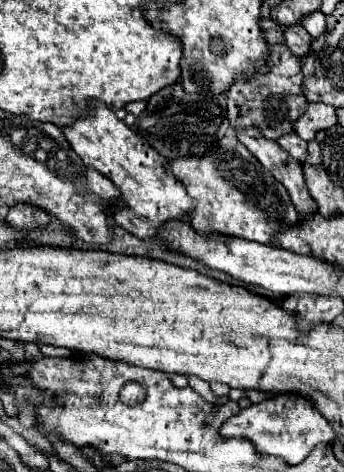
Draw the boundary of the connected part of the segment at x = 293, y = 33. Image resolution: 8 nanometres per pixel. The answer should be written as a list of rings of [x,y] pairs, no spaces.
[[[303,26],[301,28],[285,28],[285,44],[295,56],[299,56],[299,58],[307,56],[311,50],[311,42],[313,42],[313,38],[307,34],[307,30]]]

